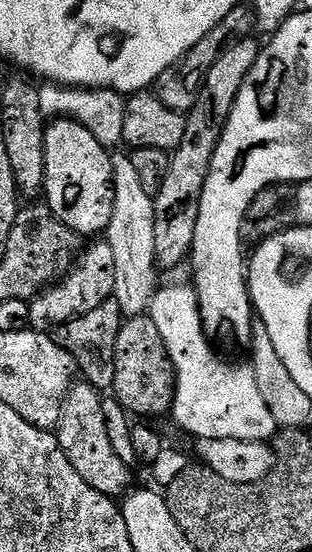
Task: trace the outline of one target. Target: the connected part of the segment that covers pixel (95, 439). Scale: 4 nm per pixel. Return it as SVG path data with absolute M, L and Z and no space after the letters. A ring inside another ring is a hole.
M78 383L69 390L62 406L58 436L62 451L70 459L74 471L94 487L94 491L116 499L127 494L133 470L115 454L107 435L106 416L103 415L105 398L87 383ZM120 493L120 494L119 494Z

